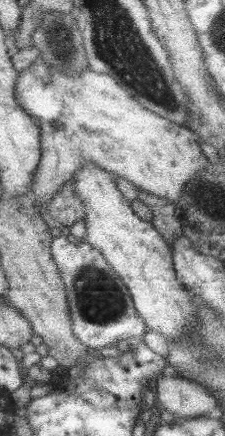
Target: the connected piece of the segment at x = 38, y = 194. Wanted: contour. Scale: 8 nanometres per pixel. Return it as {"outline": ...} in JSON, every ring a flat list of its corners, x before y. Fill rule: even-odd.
{"outline":[[37,59,20,72,16,82,17,101,41,127,43,156,33,178,33,198,39,210,43,202,61,192,85,164,99,164,116,176,124,177,136,188,163,197,173,204,185,195,189,181,195,180,205,167,209,167,207,156,199,144,203,138,195,130,145,108,111,75,95,72,89,66,81,75,73,76]]}

